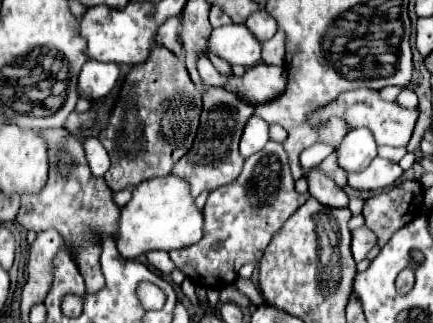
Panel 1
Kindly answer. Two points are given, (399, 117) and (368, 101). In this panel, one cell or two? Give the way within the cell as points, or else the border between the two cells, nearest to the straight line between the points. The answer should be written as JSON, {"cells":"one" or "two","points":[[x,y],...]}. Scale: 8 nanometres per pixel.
{"cells":"one","points":[[383,105]]}

